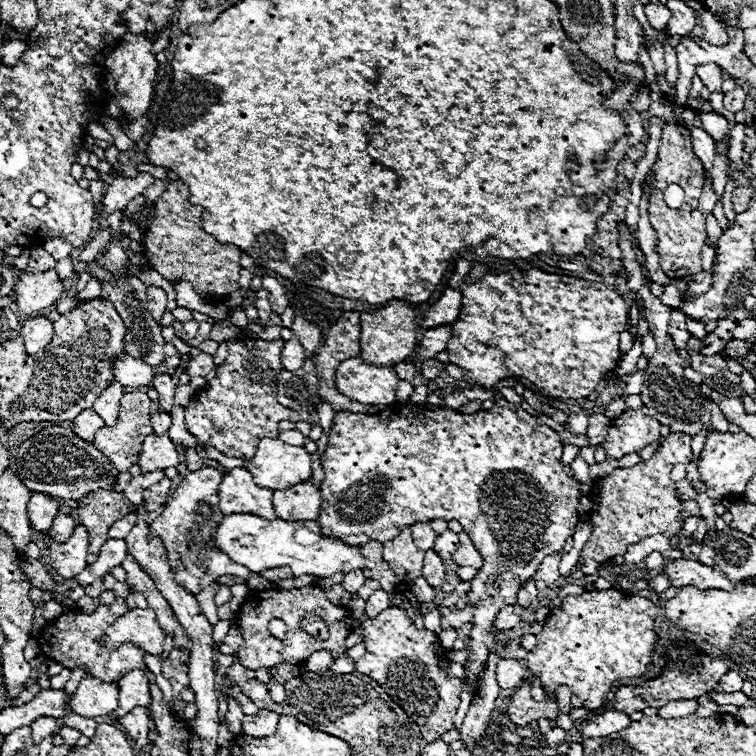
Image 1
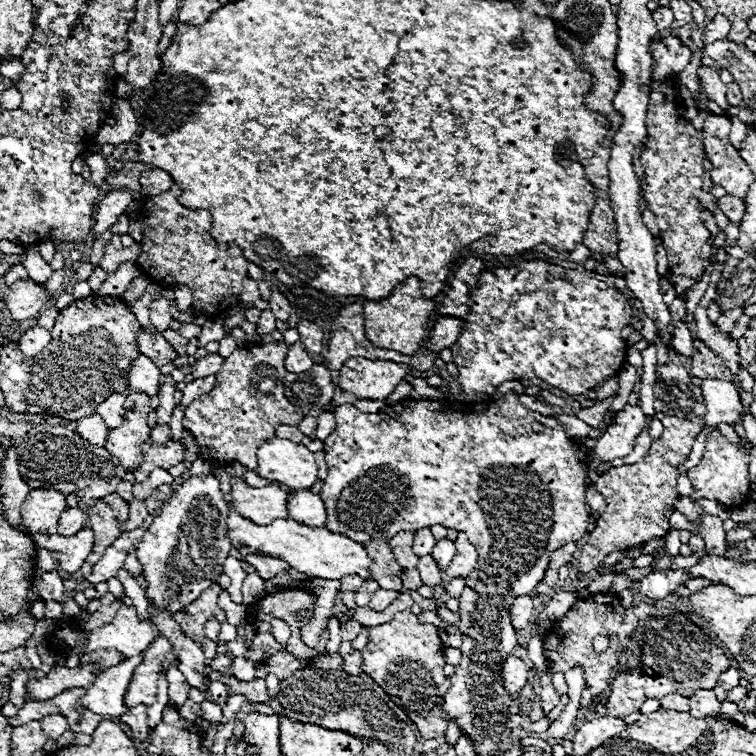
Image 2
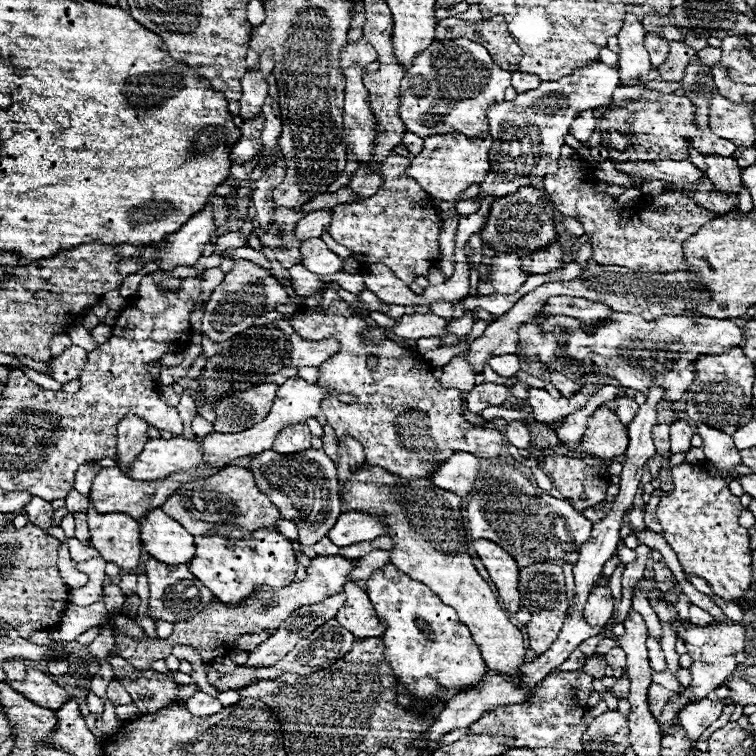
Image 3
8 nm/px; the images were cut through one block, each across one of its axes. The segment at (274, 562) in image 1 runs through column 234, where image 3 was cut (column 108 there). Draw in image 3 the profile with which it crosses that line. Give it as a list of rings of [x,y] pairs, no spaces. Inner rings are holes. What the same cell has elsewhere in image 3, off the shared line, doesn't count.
[[[88,512],[88,528],[90,528],[90,542],[92,546],[100,552],[100,556],[106,562],[114,562],[116,566],[124,570],[136,570],[140,564],[142,556],[142,544],[140,544],[140,524],[128,516],[128,514],[98,514],[98,512]]]

